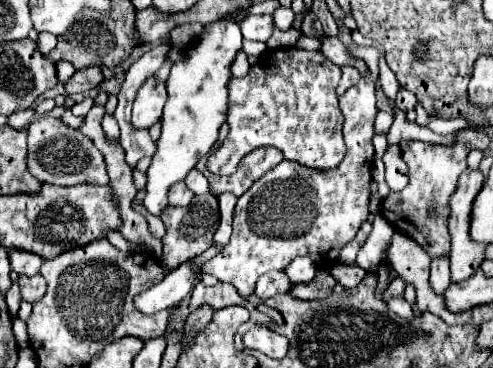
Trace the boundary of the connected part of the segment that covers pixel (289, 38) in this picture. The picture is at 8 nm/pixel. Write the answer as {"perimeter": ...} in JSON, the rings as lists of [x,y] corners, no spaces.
{"perimeter":[[[275,29],[275,33],[273,33],[271,39],[267,41],[267,47],[269,47],[269,49],[277,49],[279,45],[281,45],[281,47],[291,47],[291,45],[295,45],[295,43],[299,41],[301,35],[303,35],[301,29],[289,29],[289,31],[279,31],[279,29]]]}

